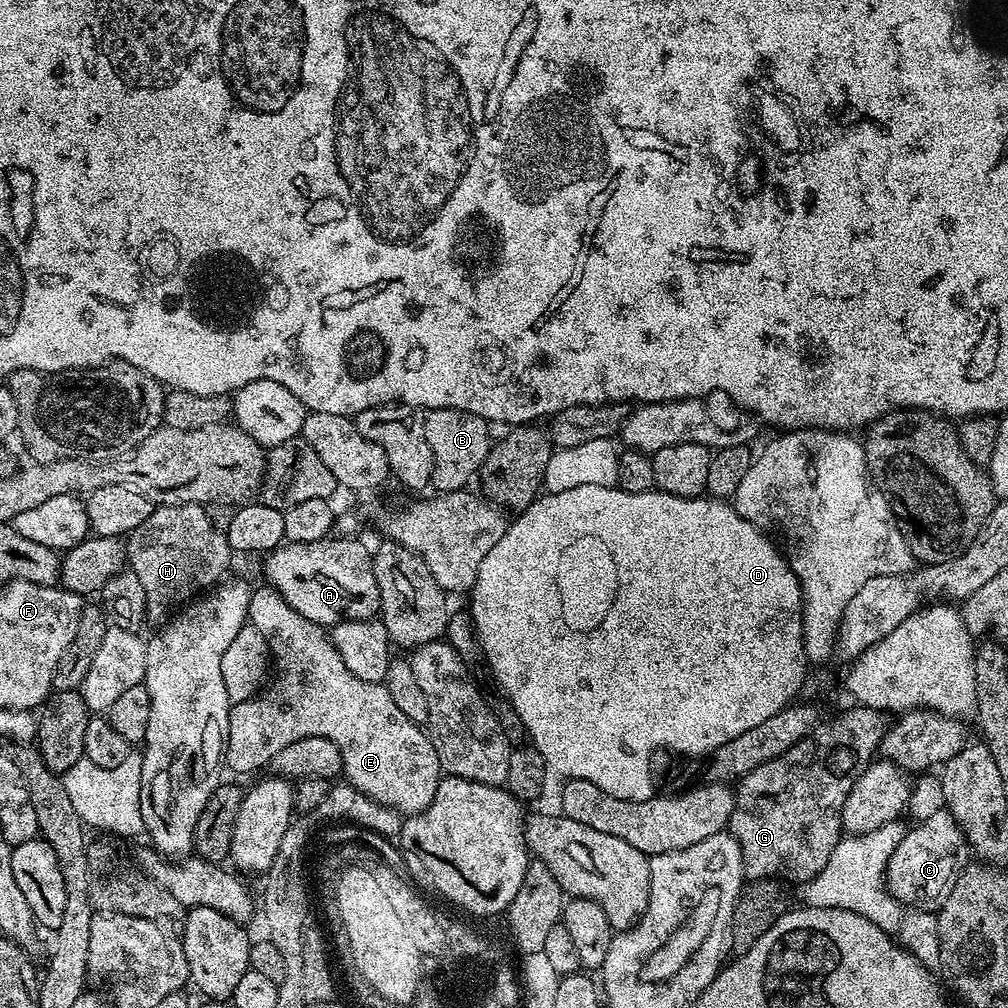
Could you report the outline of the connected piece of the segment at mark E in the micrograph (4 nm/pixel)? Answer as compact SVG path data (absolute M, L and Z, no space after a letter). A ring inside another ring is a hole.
M257 587L252 593L248 619L258 634L266 638L274 675L267 687L251 700L229 707L223 763L227 767L229 764L236 772L252 772L263 764L264 767L271 765L274 754L278 754L278 750L286 750L286 746L290 746L290 742L298 742L298 738L330 738L344 759L342 776L347 783L398 813L424 812L442 779L438 754L427 731L421 725L410 722L410 718L398 710L384 684L371 684L362 682L362 678L354 678L332 645L331 635L321 625L310 622L310 618L302 618L302 614L298 614L298 610L294 610L276 588L263 587Z

